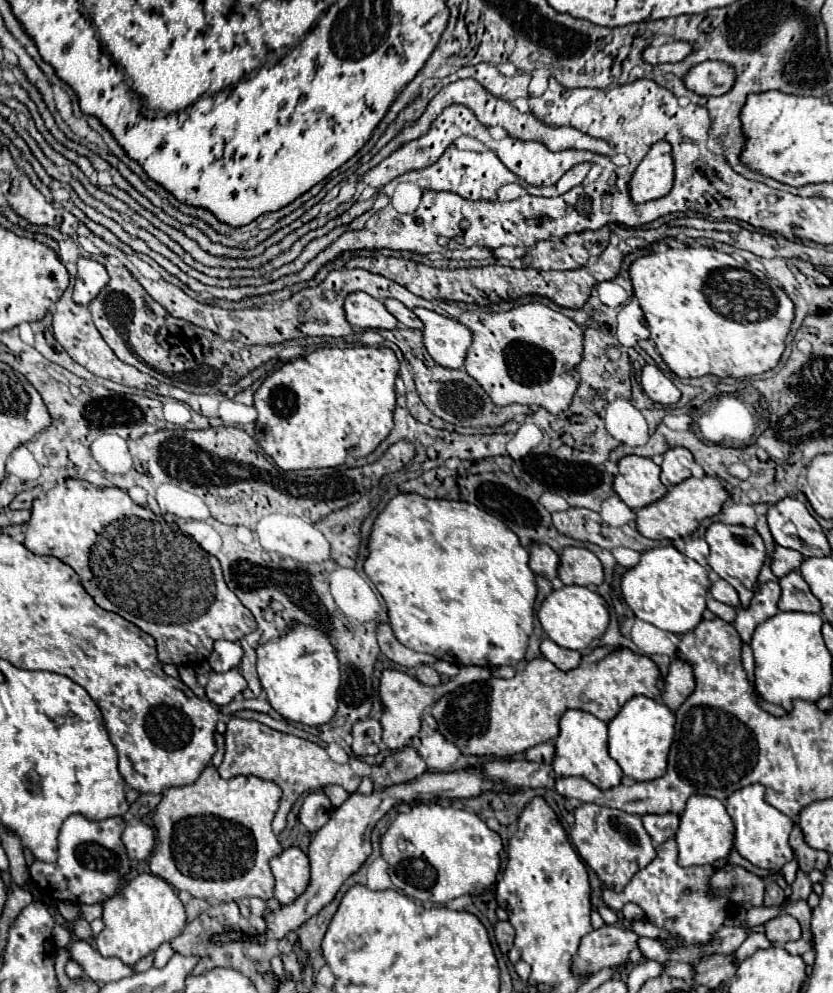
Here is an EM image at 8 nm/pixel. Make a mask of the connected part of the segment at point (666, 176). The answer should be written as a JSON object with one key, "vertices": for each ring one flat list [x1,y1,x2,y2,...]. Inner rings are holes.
{"vertices":[[667,141,655,143,645,159,639,163,631,179,631,199,645,203,667,195,673,187,675,165,671,157,671,145]]}

